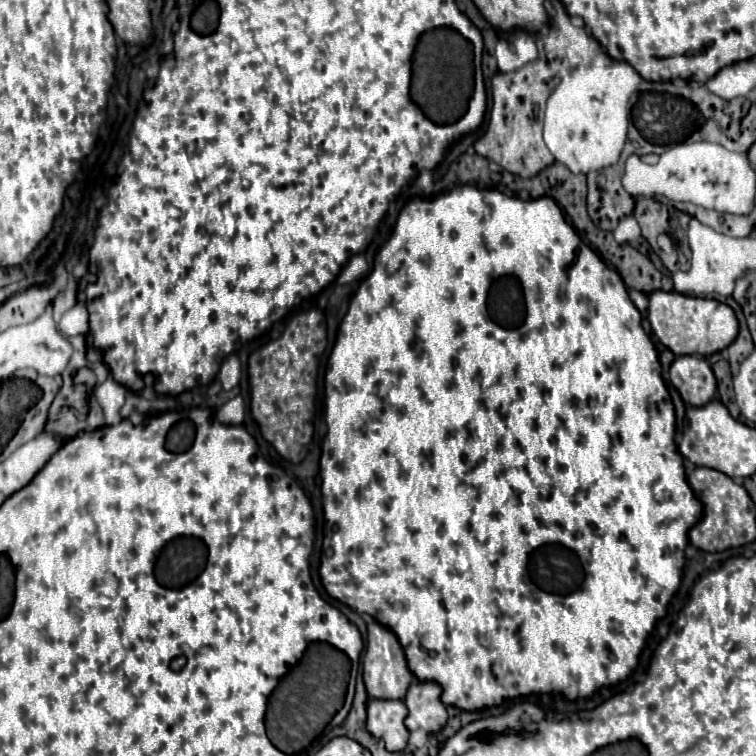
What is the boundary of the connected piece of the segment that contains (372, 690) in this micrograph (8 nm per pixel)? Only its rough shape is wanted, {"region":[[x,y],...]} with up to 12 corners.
{"region":[[368,624],[370,698],[404,700],[414,674],[398,638]]}

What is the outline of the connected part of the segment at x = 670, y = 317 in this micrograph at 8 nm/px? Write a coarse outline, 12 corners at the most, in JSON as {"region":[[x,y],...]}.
{"region":[[660,290],[648,320],[676,356],[728,348],[728,304]]}

